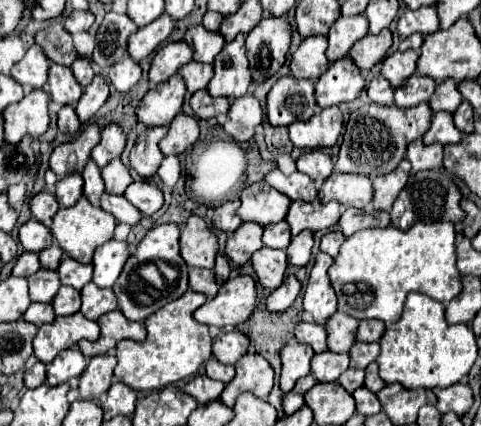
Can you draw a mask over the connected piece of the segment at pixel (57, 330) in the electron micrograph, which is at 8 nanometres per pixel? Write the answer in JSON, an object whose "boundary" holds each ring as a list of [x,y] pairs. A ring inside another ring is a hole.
{"boundary":[[[81,312],[71,316],[55,318],[51,324],[39,326],[37,336],[33,338],[33,350],[39,362],[49,364],[61,350],[71,348],[79,340],[97,340],[99,324],[87,320]]]}

